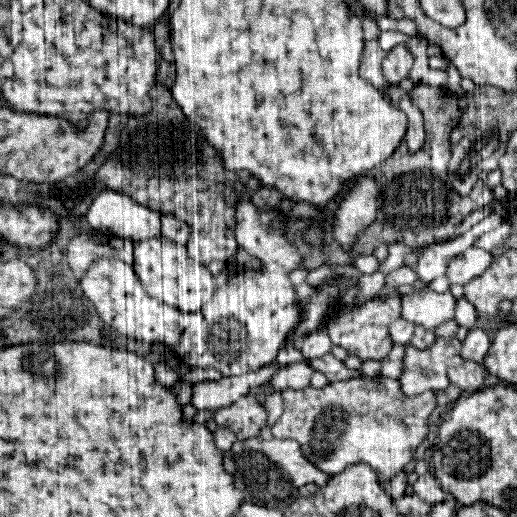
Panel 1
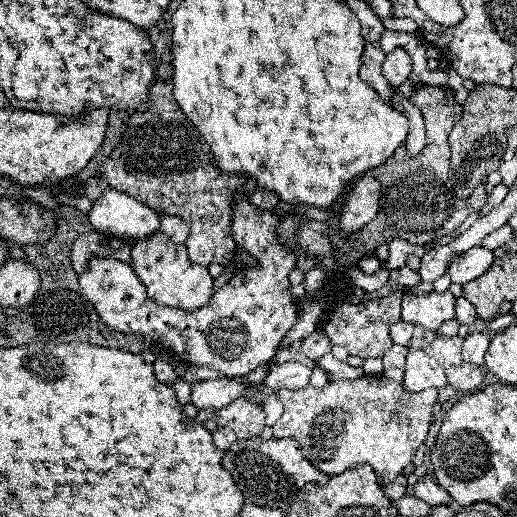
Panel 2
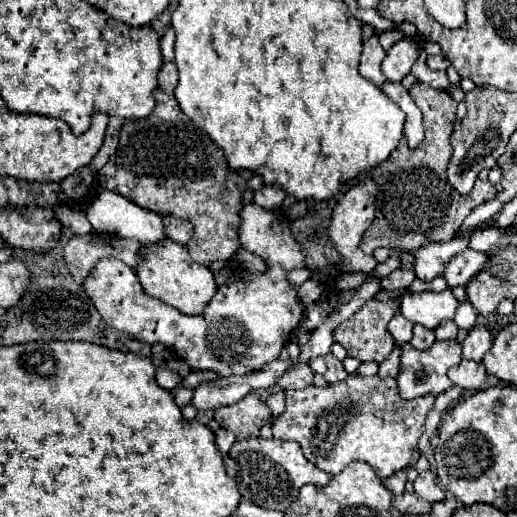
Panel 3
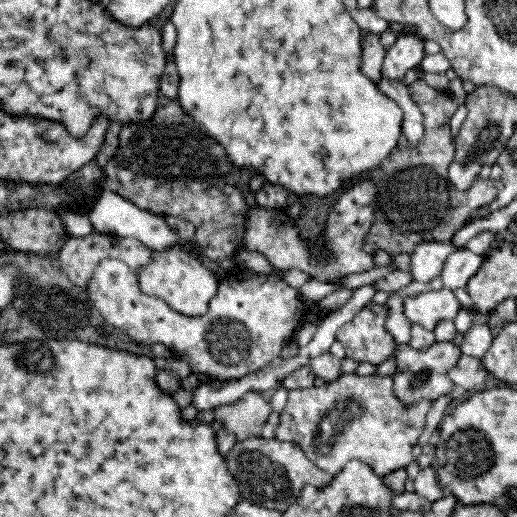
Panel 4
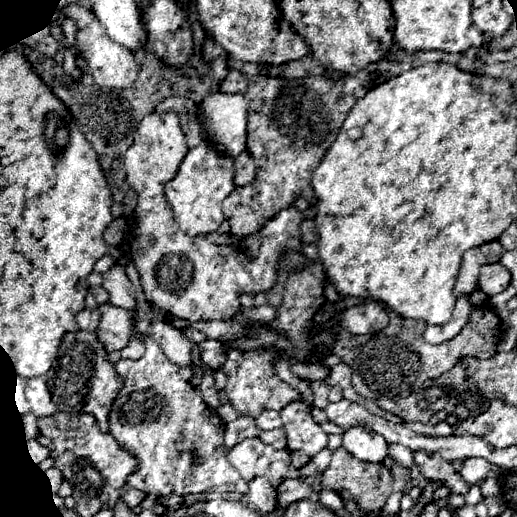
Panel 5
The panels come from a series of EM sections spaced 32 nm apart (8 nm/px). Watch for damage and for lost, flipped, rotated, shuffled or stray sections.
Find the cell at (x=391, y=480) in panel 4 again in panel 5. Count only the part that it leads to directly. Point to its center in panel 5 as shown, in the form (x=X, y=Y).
(x=128, y=495)

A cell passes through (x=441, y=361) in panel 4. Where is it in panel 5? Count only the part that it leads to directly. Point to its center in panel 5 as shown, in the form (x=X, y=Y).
(x=252, y=459)

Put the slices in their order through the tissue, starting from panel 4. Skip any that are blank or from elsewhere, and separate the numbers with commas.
4, 3, 1, 2, 5

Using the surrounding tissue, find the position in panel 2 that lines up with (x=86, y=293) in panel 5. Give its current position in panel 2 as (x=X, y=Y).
(x=199, y=424)

